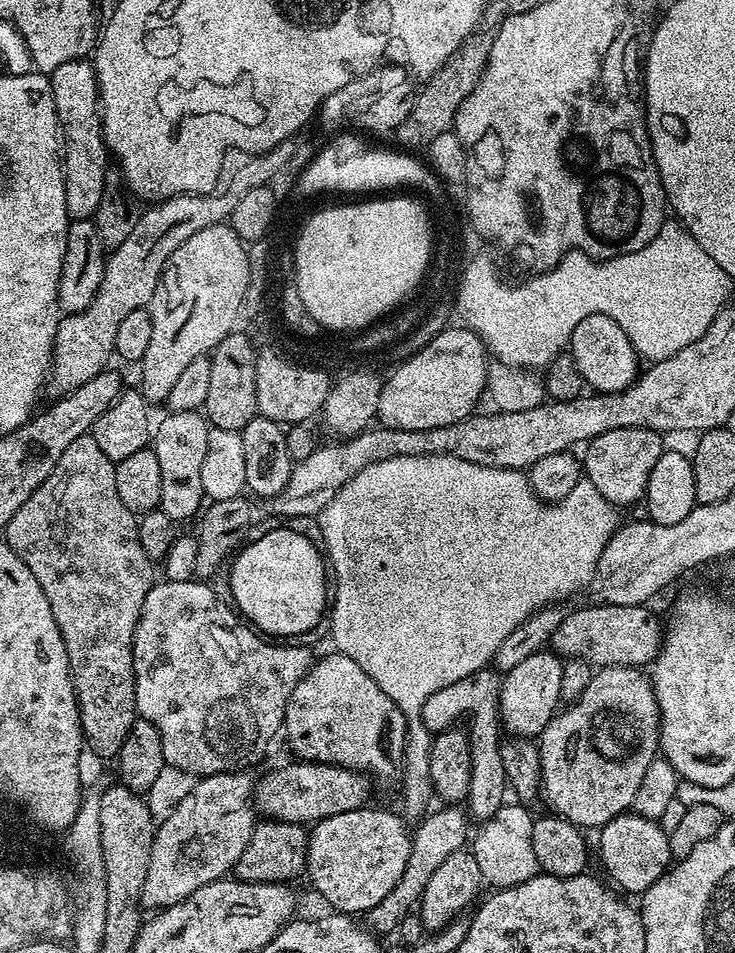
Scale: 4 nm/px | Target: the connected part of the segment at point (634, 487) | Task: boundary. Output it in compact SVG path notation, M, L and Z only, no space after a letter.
M623 428L610 430L601 436L595 436L587 445L588 453L582 456L582 472L587 483L607 500L609 505L636 504L648 495L650 470L654 470L654 462L666 451L661 433L649 428Z

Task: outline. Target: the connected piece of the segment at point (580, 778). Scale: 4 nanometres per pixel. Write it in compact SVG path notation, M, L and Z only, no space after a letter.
M601 667L599 671L593 675L590 686L586 686L586 690L582 690L578 702L573 703L559 714L552 717L543 732L538 737L538 747L540 749L540 782L542 785L542 796L545 796L553 808L564 819L572 821L573 824L581 829L593 830L599 829L601 826L610 823L616 816L625 815L635 805L636 795L638 794L638 786L642 786L642 778L646 778L646 770L650 770L650 762L657 759L660 752L660 714L656 706L656 694L652 691L652 686L647 675L643 676L640 668L615 668Z

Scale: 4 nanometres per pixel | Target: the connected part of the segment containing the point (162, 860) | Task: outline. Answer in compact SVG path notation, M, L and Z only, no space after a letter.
M241 770L197 779L193 783L196 785L173 806L172 813L164 821L159 821L149 846L150 871L144 877L140 896L145 909L153 907L152 909L159 910L168 907L169 904L182 902L190 894L194 894L194 890L213 884L216 880L225 879L235 869L236 862L250 842L252 831L258 823L253 801L252 804L248 801L248 795L251 792L253 795L254 792L252 774L251 771Z

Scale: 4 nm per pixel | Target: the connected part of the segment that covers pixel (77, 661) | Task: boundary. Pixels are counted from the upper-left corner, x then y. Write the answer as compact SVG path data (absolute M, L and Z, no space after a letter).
M90 434L78 437L58 458L57 464L50 471L46 480L30 494L28 501L14 513L8 524L2 529L3 539L12 547L12 551L20 555L22 562L30 570L30 574L34 574L34 578L38 578L38 586L42 586L42 594L46 594L46 602L50 602L50 614L54 614L54 622L58 622L62 642L66 646L68 666L72 669L72 687L76 689L76 702L80 706L80 727L84 730L87 747L103 758L115 757L119 753L122 742L126 742L126 738L130 734L132 724L138 719L136 655L132 653L132 647L136 644L136 626L140 622L140 615L144 612L146 596L150 594L154 583L154 577L152 577L154 562L148 557L146 550L142 550L142 542L136 529L137 517L133 516L130 510L126 510L126 506L122 506L122 498L118 498L118 490L114 486L115 473L115 463L110 458L106 458L106 454L102 454L98 442L94 442L94 438Z

